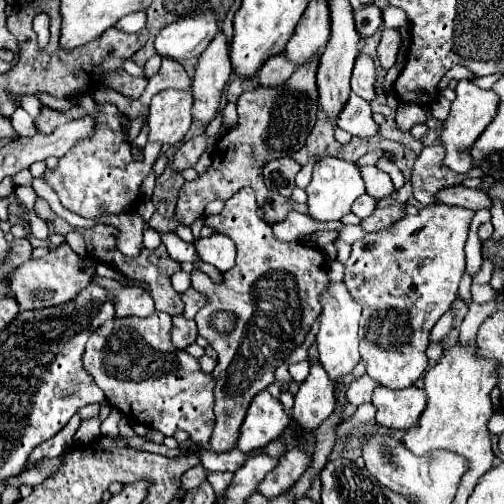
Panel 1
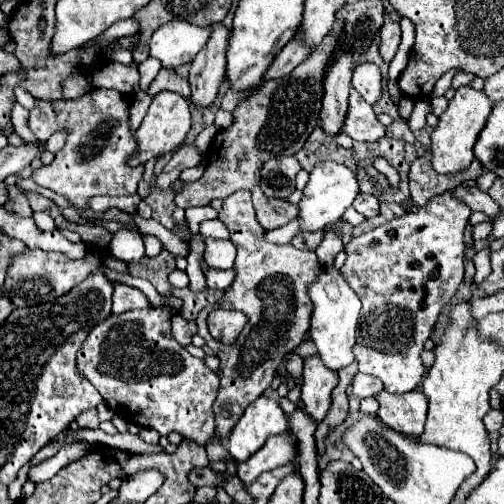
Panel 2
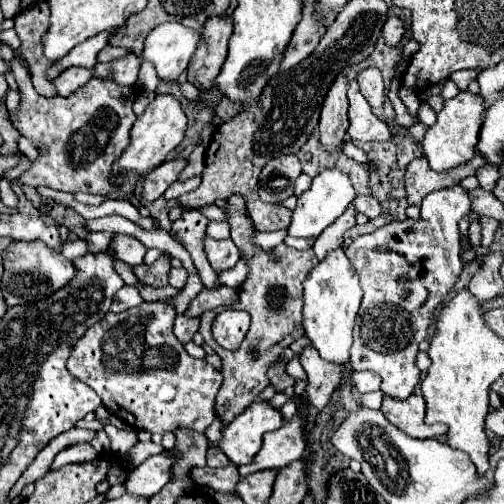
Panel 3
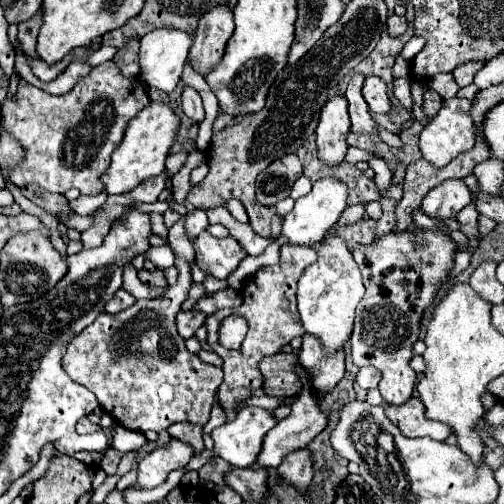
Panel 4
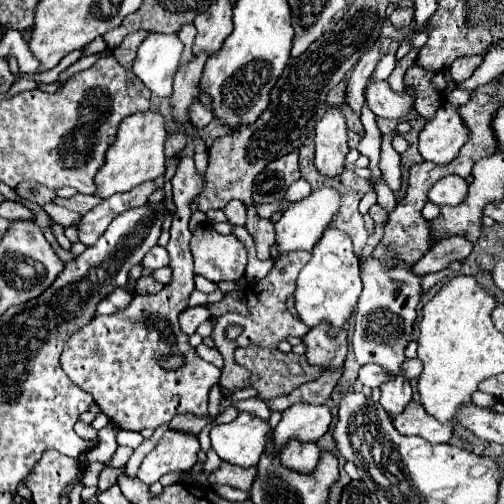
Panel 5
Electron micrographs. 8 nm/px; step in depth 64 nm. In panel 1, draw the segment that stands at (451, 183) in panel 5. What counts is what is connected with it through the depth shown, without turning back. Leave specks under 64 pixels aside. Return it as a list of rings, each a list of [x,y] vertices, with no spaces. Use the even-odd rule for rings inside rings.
[[[434,204],[422,208],[416,216],[404,216],[394,224],[394,230],[370,232],[366,238],[352,244],[352,254],[344,264],[344,284],[352,298],[362,306],[360,354],[366,362],[366,372],[382,386],[392,390],[408,388],[428,368],[426,348],[430,344],[430,332],[458,296],[458,284],[466,266],[466,232],[470,230],[472,218],[474,212],[468,208]]]

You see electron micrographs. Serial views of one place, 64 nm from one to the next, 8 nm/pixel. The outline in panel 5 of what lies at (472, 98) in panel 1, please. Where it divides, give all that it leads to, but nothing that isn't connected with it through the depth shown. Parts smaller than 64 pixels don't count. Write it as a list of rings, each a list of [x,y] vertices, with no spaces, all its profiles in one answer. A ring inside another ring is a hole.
[[[444,102],[436,116],[422,128],[418,150],[428,162],[448,164],[458,156],[460,148],[468,140],[470,132],[460,116],[460,106]]]

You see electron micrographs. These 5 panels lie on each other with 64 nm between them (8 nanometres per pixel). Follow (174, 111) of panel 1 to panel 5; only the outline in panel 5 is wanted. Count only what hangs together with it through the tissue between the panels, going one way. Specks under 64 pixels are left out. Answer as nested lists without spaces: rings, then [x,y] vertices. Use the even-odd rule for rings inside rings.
[[[148,110],[148,112],[128,116],[118,128],[116,142],[110,146],[110,150],[106,154],[104,168],[100,168],[94,178],[94,182],[98,186],[96,196],[110,198],[112,194],[128,192],[146,180],[156,180],[158,176],[164,176],[166,136],[168,136],[166,118],[160,112]]]

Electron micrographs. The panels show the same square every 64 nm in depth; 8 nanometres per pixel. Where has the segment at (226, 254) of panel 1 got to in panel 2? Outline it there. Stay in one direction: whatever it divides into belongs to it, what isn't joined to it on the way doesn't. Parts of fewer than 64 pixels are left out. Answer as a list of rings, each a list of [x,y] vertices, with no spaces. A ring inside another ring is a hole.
[[[206,238],[204,240],[206,250],[204,250],[204,260],[212,268],[228,270],[234,266],[236,258],[236,248],[230,240],[216,240],[216,238]]]

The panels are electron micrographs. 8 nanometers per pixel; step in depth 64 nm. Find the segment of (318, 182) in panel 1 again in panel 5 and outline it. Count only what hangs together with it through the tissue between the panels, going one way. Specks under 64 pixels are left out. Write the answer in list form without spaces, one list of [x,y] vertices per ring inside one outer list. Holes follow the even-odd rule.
[[[320,186],[318,190],[312,190],[310,196],[304,200],[292,204],[284,216],[276,222],[276,242],[278,250],[290,252],[290,250],[312,250],[316,246],[316,240],[324,234],[324,228],[328,228],[334,220],[334,216],[340,210],[340,194],[332,186]]]

